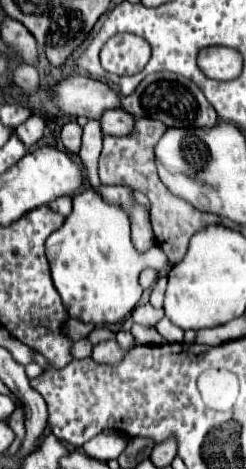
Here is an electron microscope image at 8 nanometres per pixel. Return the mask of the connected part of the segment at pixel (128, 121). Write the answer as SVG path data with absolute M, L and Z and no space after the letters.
M117 108L117 110L107 110L101 118L101 126L103 126L103 134L111 134L111 136L127 136L133 132L135 128L135 116L131 116L129 112Z

